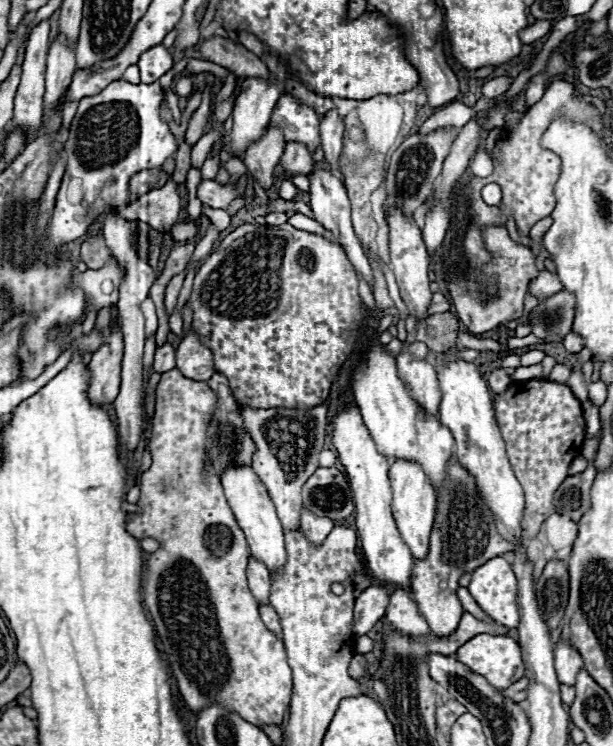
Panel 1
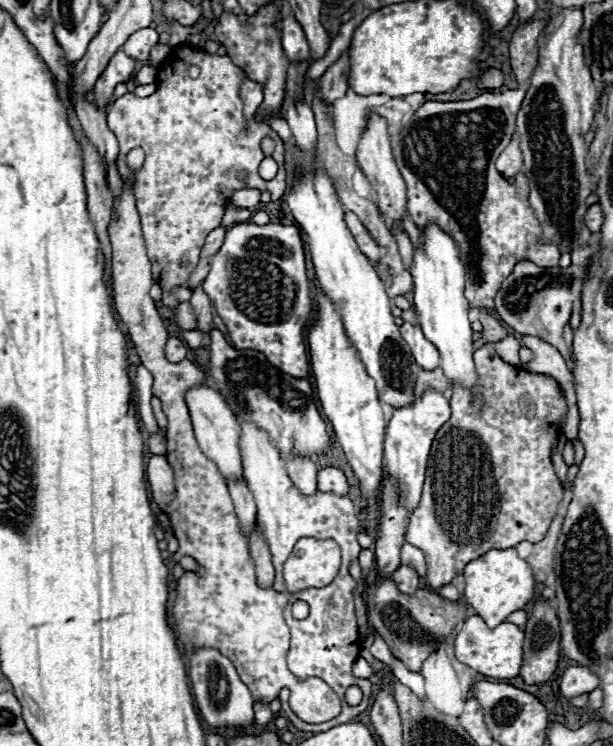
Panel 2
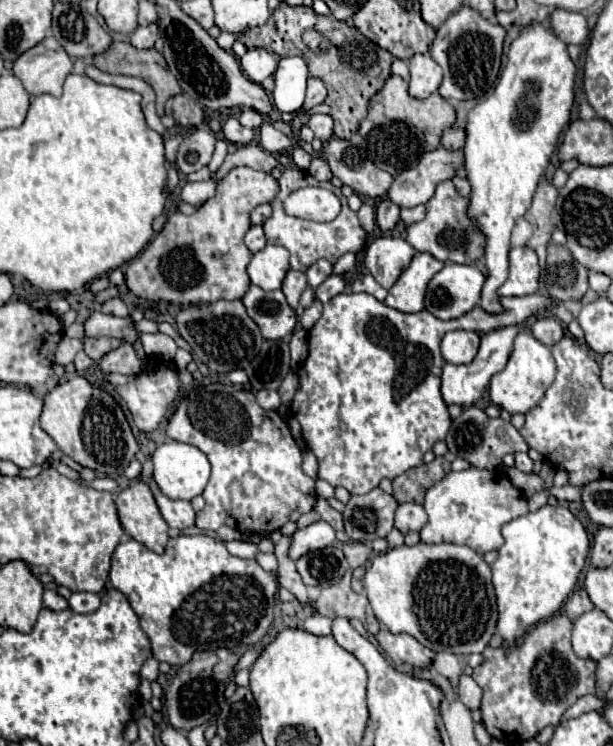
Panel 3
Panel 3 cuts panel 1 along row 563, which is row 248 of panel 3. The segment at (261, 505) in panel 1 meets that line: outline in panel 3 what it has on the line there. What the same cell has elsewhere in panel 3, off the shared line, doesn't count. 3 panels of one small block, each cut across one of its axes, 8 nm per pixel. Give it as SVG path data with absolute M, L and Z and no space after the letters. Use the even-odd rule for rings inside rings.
M266 244L264 250L254 252L248 264L248 276L262 290L278 290L288 268L288 250L280 244Z

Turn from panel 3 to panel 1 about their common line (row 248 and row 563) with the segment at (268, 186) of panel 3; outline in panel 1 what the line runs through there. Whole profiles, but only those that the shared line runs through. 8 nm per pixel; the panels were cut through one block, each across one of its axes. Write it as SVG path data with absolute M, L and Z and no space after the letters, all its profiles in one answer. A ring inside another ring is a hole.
M172 368L172 370L162 374L162 380L158 382L158 388L156 388L156 412L154 412L154 418L152 418L152 434L150 434L150 442L148 442L148 448L152 452L152 466L150 466L150 470L146 470L140 476L140 500L138 500L140 512L128 514L126 530L134 538L154 538L160 544L160 548L156 552L146 554L144 572L142 572L142 598L144 598L144 604L146 604L148 612L152 614L154 626L156 626L156 632L158 632L160 642L164 646L164 652L168 656L172 674L178 680L178 690L180 690L182 698L186 700L188 708L194 714L198 714L198 712L202 712L202 708L208 708L210 704L226 704L226 708L230 708L230 712L238 712L246 722L256 724L258 728L262 728L266 724L276 726L276 724L282 724L282 718L284 718L284 714L290 706L290 666L286 662L286 652L284 652L282 642L260 620L258 604L254 602L252 592L248 588L246 564L248 564L248 558L250 558L250 548L246 544L244 532L238 528L236 518L230 512L230 506L228 506L228 502L224 498L224 492L222 492L220 478L214 474L214 470L204 470L204 450L206 450L204 440L206 440L206 428L208 428L208 422L212 420L214 408L216 408L216 394L208 388L206 382L190 380L190 378L182 376L178 368Z

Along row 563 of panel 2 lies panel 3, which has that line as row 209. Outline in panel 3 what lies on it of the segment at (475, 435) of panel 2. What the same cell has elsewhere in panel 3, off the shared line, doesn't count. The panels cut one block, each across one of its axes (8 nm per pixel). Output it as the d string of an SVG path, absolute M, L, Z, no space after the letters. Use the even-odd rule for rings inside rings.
M444 180L436 186L436 194L426 202L426 218L408 226L406 240L418 252L430 252L434 258L442 262L458 262L458 264L474 264L476 260L484 258L486 236L480 230L476 218L468 216L470 200L460 196L452 180Z

